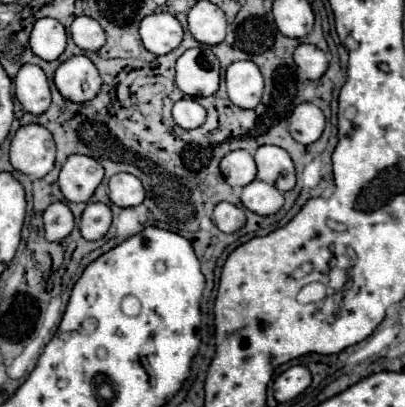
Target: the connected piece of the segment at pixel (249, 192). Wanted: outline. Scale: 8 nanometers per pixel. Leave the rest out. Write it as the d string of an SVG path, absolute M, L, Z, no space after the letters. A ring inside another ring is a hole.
M253 180L241 188L241 202L247 210L267 216L283 206L283 194L263 180Z

